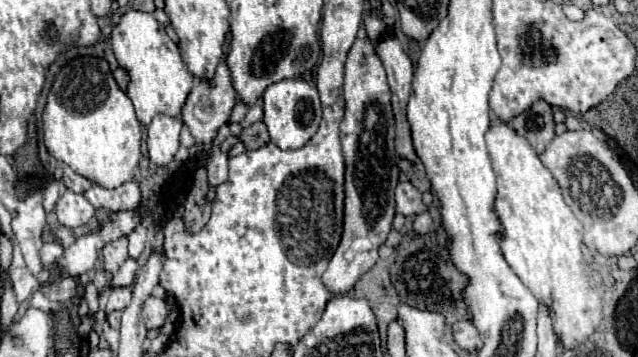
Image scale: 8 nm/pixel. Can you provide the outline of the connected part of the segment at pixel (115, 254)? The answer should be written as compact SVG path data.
M121 236L121 238L117 238L117 240L103 246L105 272L115 274L125 260L127 260L127 236Z

